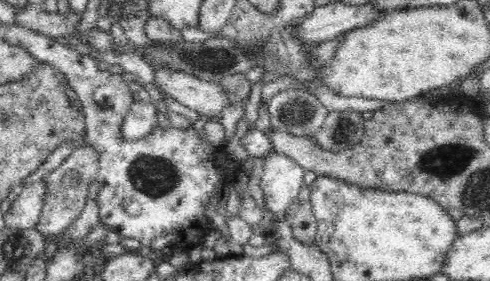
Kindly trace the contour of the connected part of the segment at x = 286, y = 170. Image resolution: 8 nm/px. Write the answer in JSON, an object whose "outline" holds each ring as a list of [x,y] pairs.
{"outline":[[[277,153],[267,154],[264,166],[257,168],[261,174],[260,187],[267,207],[267,220],[284,220],[284,211],[301,191],[306,169],[291,156]]]}

